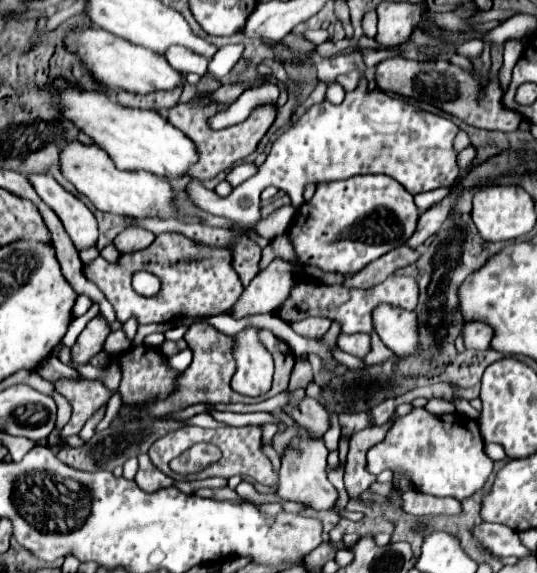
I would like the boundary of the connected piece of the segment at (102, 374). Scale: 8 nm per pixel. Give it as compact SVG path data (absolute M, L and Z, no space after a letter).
M111 362L107 368L95 368L91 364L85 366L73 366L75 370L81 372L81 376L85 378L93 378L93 380L101 380L109 390L117 390L119 382L121 382L121 368L117 366L117 362Z

